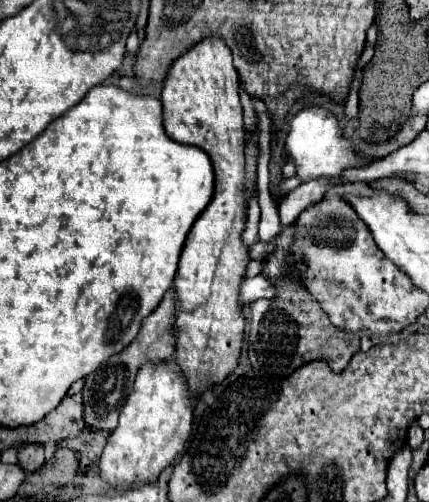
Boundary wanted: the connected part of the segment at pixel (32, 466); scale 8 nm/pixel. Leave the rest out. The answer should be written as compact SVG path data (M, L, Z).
M25 444L19 448L19 464L25 472L35 472L43 466L45 454L43 444Z

